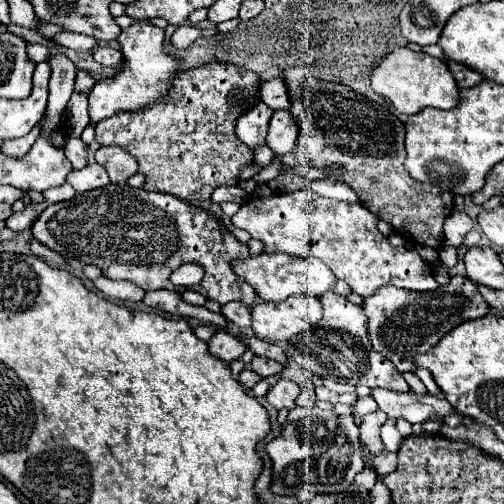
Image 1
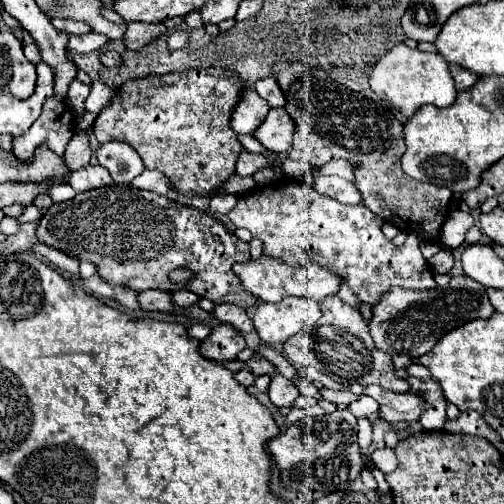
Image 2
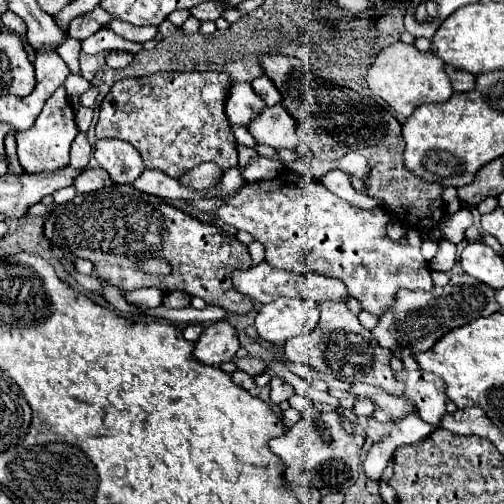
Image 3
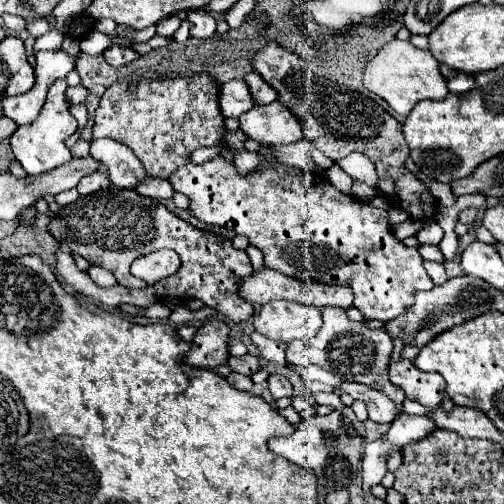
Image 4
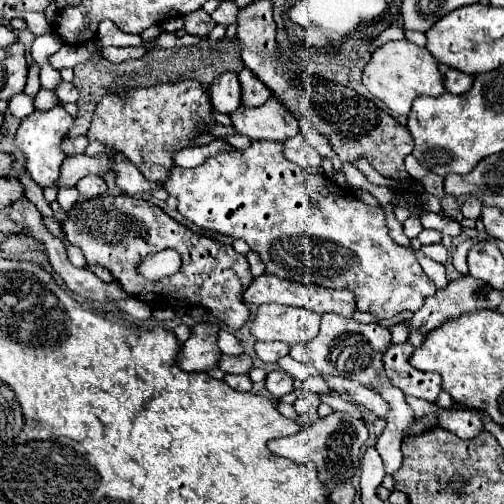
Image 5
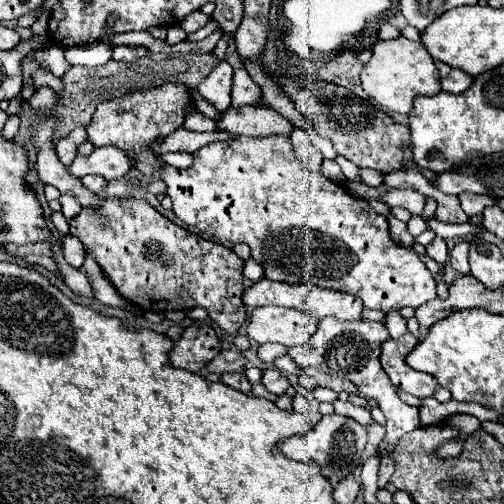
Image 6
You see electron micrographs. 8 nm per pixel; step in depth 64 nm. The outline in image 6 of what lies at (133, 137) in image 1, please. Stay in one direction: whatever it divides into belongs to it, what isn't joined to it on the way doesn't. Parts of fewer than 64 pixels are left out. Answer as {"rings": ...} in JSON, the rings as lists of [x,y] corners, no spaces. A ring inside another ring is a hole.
{"rings":[[[162,84],[158,88],[132,92],[128,96],[108,100],[96,108],[88,126],[88,140],[94,146],[116,144],[118,148],[124,148],[124,152],[128,152],[136,160],[134,168],[138,168],[144,174],[154,174],[160,168],[160,164],[154,152],[148,150],[148,146],[158,136],[168,136],[172,130],[182,126],[184,114],[190,108],[194,108],[190,100],[190,88],[182,84]]]}

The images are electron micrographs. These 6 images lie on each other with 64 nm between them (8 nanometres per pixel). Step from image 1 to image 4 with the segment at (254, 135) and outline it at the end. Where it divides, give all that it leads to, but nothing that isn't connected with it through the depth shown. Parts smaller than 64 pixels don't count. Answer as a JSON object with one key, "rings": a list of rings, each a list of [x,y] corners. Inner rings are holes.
{"rings":[[[236,78],[220,86],[218,100],[220,100],[220,112],[228,118],[236,118],[242,112],[248,112],[248,108],[256,106],[252,104],[252,98],[250,98],[250,92],[244,80],[236,80]]]}

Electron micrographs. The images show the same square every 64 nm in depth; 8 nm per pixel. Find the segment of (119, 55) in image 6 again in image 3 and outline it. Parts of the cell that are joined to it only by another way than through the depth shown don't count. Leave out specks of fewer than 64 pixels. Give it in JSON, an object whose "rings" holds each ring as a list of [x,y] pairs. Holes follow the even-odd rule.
{"rings":[[[112,50],[106,54],[106,64],[112,68],[124,68],[132,62],[132,54],[130,52],[120,52],[120,50]]]}

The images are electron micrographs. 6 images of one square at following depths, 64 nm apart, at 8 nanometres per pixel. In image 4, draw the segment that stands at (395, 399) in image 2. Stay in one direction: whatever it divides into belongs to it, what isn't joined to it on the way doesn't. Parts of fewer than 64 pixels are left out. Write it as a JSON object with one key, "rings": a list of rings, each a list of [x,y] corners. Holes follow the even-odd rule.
{"rings":[[[340,382],[336,390],[350,394],[354,400],[362,400],[368,406],[368,414],[374,422],[392,422],[396,418],[396,406],[382,392],[358,382]]]}

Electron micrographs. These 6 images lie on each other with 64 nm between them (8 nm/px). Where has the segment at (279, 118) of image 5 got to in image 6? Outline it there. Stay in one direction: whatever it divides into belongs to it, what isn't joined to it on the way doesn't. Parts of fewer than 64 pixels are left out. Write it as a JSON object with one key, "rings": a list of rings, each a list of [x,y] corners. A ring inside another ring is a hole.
{"rings":[[[240,106],[226,108],[216,120],[218,132],[228,132],[232,136],[268,136],[268,134],[290,134],[292,124],[272,110],[270,106]]]}

